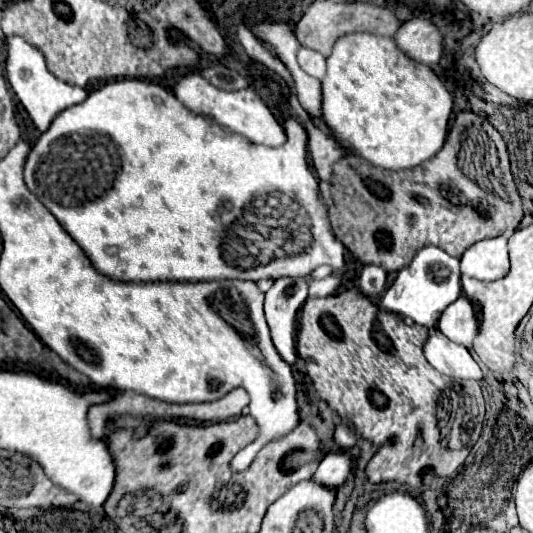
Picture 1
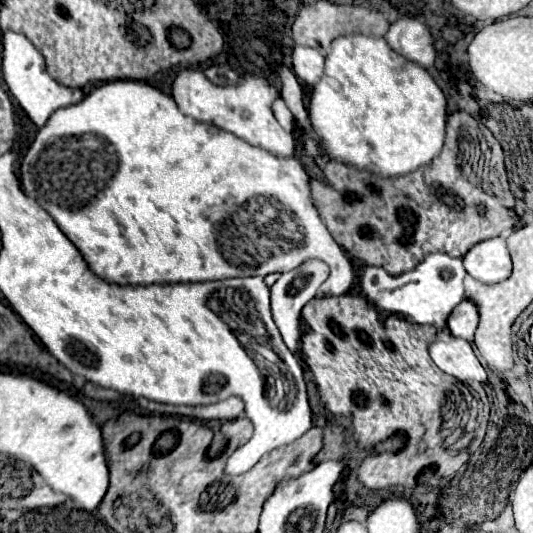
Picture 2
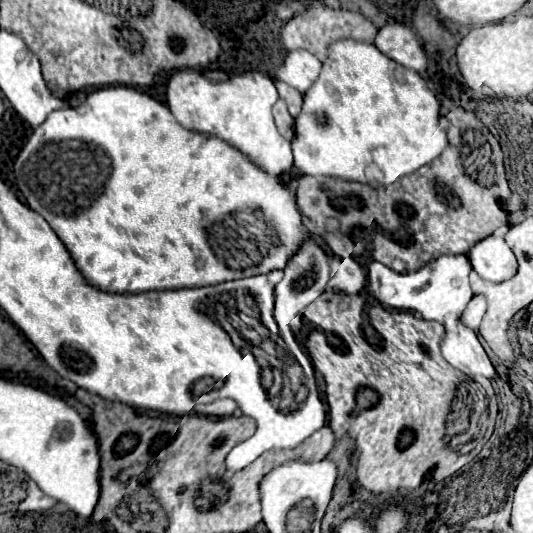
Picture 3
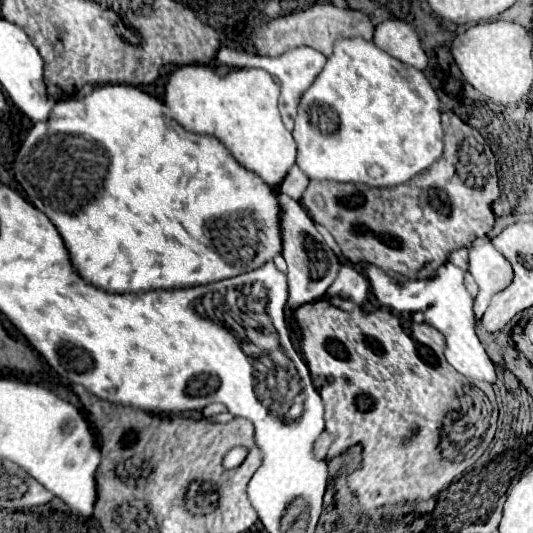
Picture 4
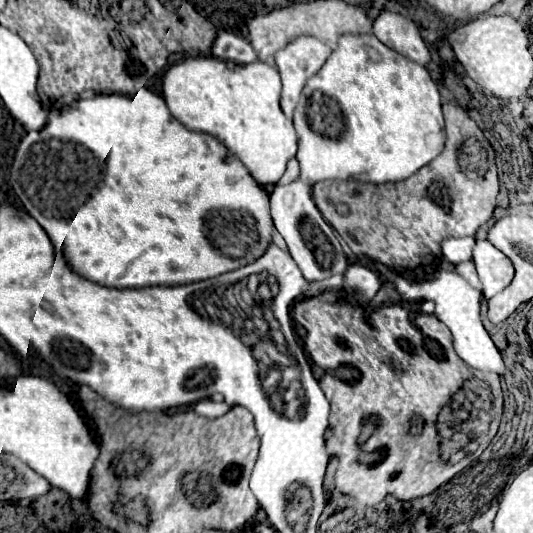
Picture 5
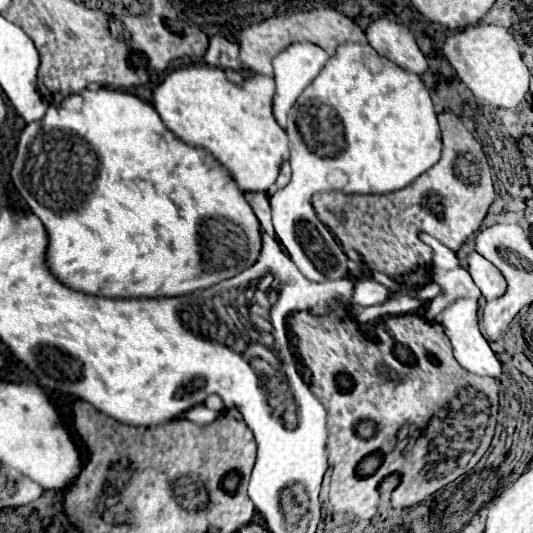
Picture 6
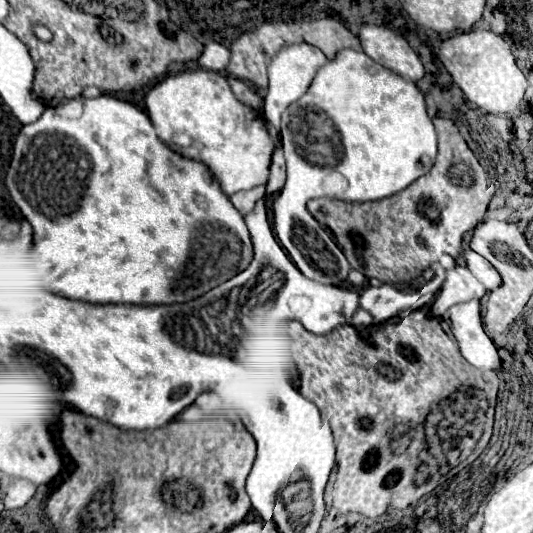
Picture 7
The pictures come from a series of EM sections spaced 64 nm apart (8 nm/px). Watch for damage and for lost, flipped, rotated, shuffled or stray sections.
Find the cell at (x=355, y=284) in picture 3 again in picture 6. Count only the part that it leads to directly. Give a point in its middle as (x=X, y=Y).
(x=366, y=292)

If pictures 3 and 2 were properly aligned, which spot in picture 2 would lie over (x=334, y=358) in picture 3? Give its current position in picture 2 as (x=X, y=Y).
(x=331, y=362)

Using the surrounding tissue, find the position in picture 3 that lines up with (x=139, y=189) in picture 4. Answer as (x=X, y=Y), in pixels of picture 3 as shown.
(x=136, y=193)

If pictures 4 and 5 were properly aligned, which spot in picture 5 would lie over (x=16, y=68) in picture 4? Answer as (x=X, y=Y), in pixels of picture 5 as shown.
(x=13, y=76)

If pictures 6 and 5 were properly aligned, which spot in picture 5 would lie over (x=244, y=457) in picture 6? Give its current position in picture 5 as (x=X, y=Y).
(x=247, y=449)

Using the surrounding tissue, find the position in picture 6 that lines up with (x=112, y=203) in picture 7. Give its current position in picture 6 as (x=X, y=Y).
(x=115, y=199)

